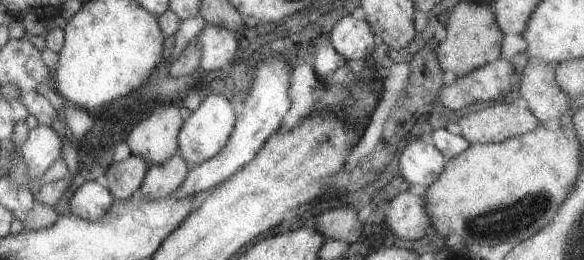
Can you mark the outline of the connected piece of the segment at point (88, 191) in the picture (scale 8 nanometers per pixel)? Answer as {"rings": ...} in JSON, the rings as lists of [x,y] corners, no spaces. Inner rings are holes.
{"rings":[[[88,180],[75,189],[69,199],[68,209],[70,215],[81,219],[97,220],[105,215],[113,201],[107,189],[94,180]]]}

